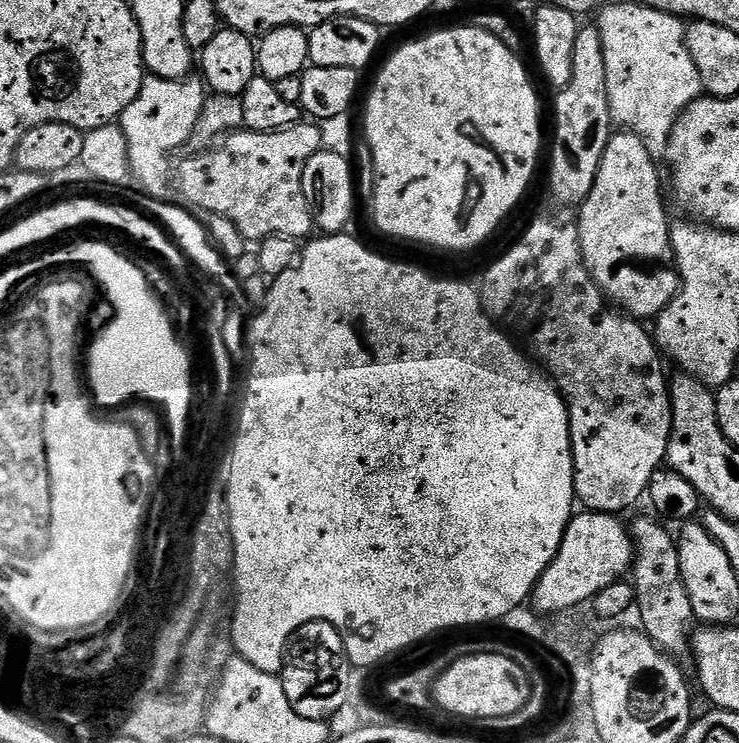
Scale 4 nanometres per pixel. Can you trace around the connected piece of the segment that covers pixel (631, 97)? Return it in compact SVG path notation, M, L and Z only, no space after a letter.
M642 2L609 3L608 7L600 9L598 19L600 19L598 27L602 38L602 50L606 58L608 103L614 106L615 119L619 123L621 120L624 123L621 125L624 126L632 126L632 123L640 124L643 120L653 120L656 124L667 125L670 117L677 111L676 104L683 105L691 101L697 95L696 87L701 87L702 84L700 71L686 43L685 21L670 12L651 11Z

